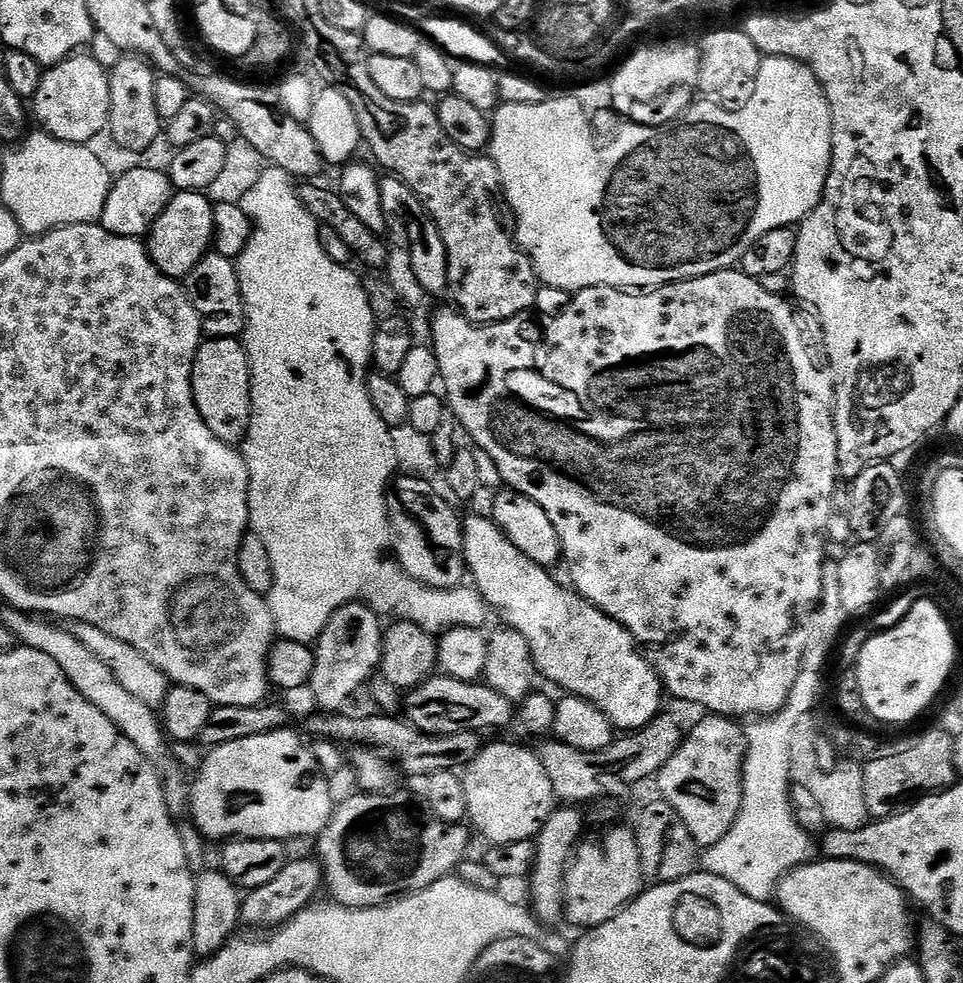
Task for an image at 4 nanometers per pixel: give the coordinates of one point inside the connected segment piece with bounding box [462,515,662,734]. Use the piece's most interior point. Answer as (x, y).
(586, 653)

